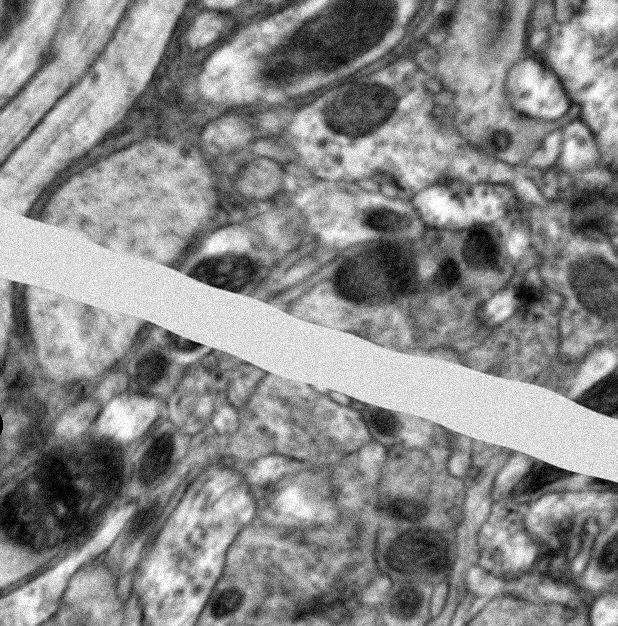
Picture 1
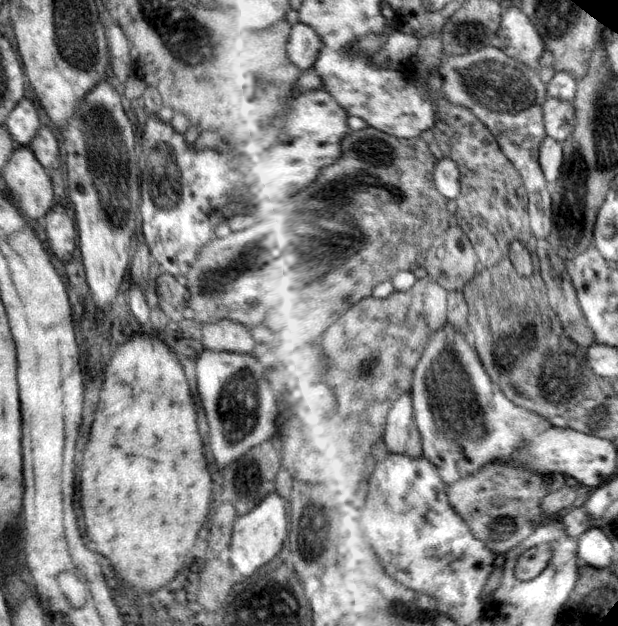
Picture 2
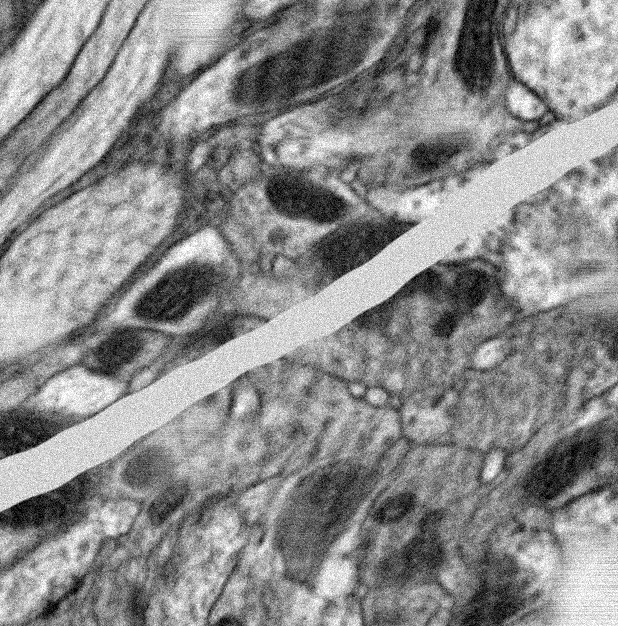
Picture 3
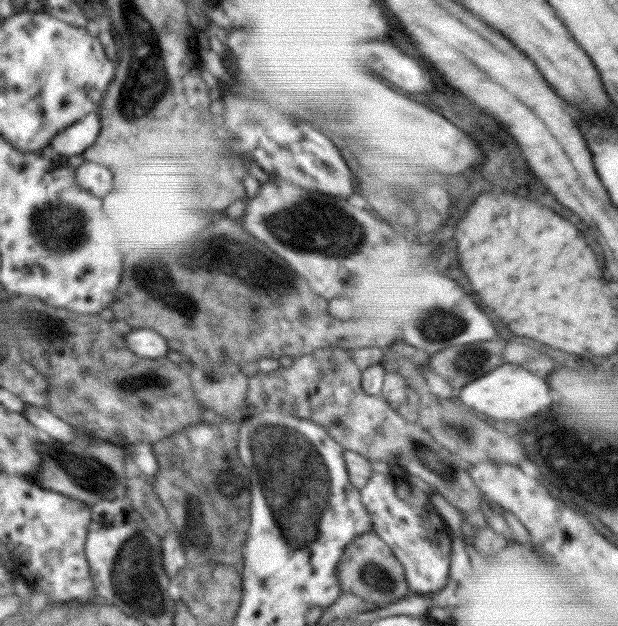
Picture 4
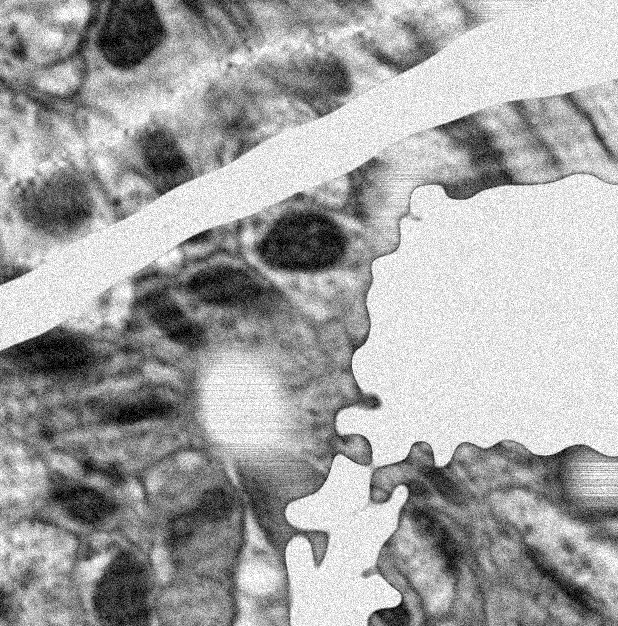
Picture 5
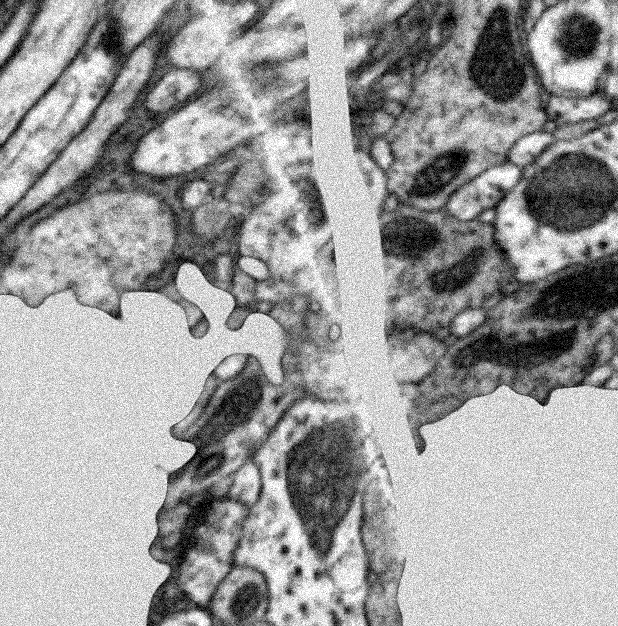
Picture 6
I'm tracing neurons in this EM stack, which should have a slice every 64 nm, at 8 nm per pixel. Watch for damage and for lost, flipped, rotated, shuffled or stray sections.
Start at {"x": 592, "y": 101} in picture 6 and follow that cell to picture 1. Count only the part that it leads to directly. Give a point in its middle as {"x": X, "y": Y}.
{"x": 532, "y": 88}

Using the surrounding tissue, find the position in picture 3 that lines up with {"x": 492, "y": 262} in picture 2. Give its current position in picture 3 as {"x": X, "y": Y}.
{"x": 463, "y": 445}

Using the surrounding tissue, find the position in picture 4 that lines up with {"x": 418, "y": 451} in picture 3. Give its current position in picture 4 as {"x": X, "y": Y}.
{"x": 225, "y": 427}

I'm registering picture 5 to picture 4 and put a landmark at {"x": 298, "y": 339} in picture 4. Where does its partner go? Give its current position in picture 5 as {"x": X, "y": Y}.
{"x": 299, "y": 369}

